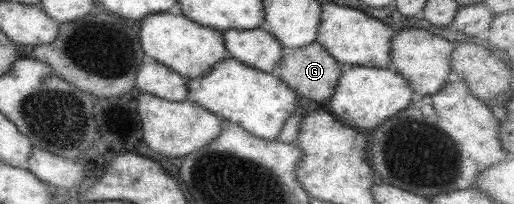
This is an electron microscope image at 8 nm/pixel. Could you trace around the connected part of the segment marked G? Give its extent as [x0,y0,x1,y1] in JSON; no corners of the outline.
[275,42,341,101]

